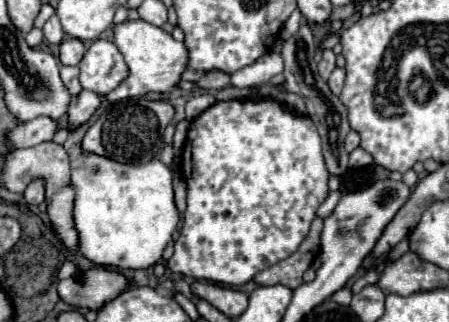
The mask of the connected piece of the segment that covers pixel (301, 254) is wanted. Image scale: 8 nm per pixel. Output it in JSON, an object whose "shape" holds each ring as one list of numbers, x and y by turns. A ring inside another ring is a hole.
{"shape":[[316,217,312,221,310,233,306,235,306,239,300,243,300,247,284,261,272,265,270,269,258,273,254,277,256,285,286,285,286,287,300,287,302,275,304,271,310,267,310,263,314,261,314,257,318,255,318,247,320,247,320,229,322,229,322,219]]}

